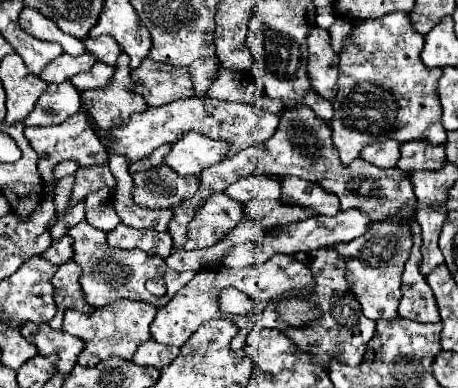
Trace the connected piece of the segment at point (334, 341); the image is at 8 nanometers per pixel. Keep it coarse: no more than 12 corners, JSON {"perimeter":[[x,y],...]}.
{"perimeter":[[333,249],[303,253],[321,319],[285,333],[319,367],[357,367],[375,321],[363,317]]}

